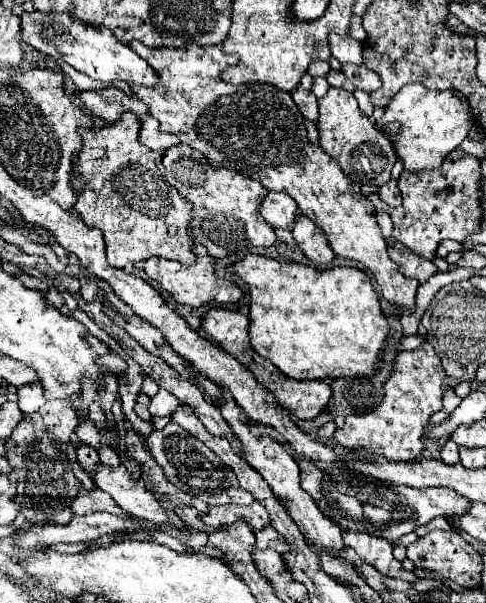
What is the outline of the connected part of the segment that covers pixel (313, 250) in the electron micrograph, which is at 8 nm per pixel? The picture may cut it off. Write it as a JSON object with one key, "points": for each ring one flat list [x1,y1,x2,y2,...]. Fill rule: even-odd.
{"points":[[297,215,297,221,291,229,297,245,303,249,303,253,313,261,313,263,319,263,319,265,327,265,333,261,333,251,325,239,325,233,315,225,311,223,311,219,307,215]]}

